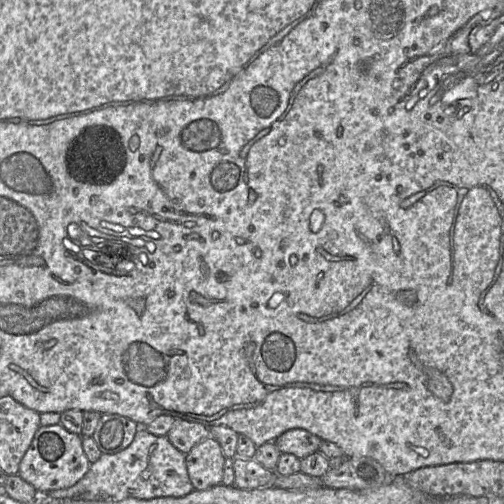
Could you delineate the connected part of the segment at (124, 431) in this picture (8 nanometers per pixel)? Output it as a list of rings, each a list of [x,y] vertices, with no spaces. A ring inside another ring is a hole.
[[[102,414],[92,435],[98,449],[114,454],[127,448],[141,426],[118,414]]]

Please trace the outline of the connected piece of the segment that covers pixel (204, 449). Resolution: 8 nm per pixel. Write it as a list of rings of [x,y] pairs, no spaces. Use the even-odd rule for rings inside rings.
[[[209,436],[186,455],[185,463],[194,490],[205,490],[222,484],[225,455],[219,442]]]

